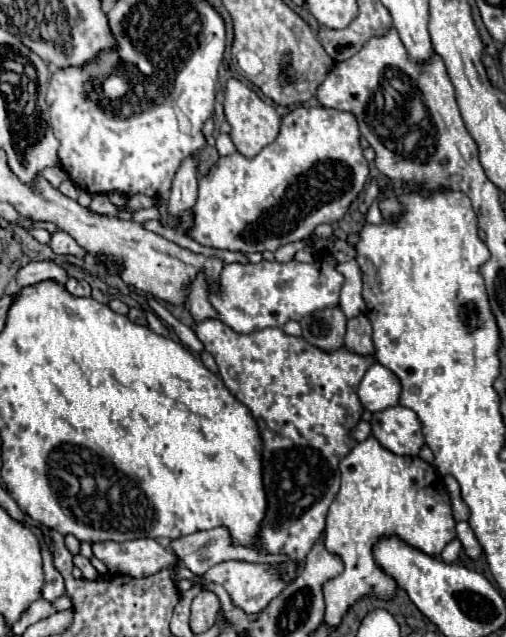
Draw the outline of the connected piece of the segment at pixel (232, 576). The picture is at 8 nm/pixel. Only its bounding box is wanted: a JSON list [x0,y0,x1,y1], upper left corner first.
[173,561,285,613]

